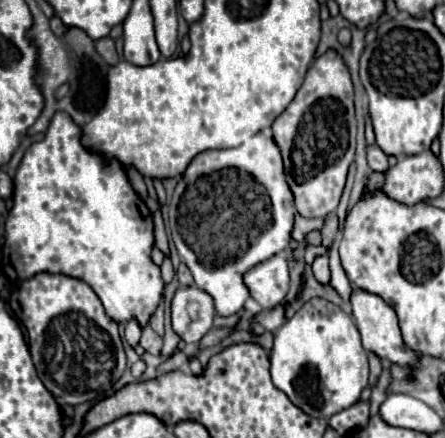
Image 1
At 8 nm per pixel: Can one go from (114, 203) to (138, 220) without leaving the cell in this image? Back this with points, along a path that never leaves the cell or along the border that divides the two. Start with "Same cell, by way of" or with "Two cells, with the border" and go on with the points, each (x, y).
Same cell, by way of (127, 226)

